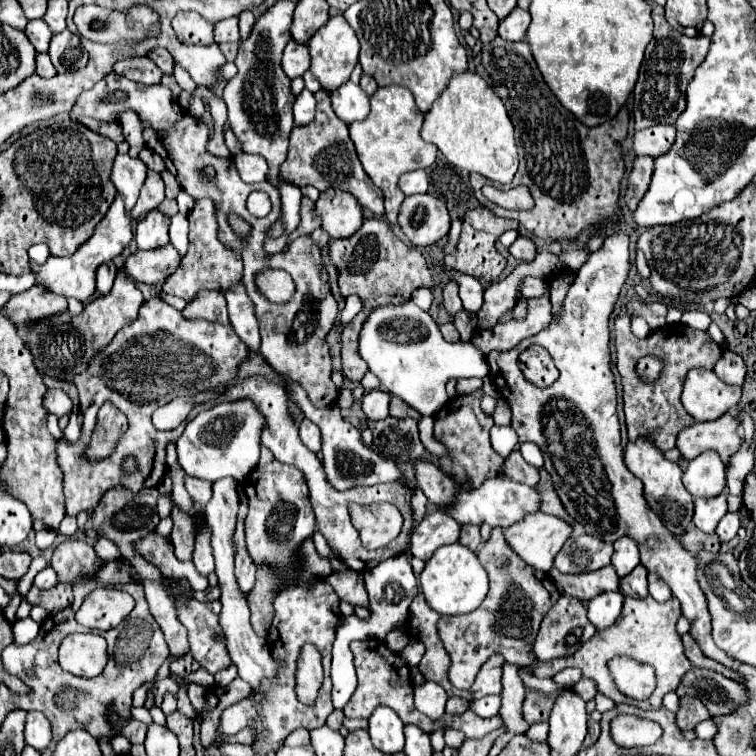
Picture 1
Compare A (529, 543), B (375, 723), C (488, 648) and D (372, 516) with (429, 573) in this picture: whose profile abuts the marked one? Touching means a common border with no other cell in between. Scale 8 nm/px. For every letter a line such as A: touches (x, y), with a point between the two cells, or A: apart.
A: apart
B: apart
C: touches (484, 596)
D: apart

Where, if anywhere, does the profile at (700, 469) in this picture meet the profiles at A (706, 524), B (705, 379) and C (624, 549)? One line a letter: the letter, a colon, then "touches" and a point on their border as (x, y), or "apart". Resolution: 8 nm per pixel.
A: touches (710, 496)
B: apart
C: apart

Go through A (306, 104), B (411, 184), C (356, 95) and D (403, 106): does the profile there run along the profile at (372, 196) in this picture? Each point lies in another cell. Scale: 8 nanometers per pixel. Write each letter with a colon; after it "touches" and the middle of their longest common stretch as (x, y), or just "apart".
A: touches (314, 114)
B: apart
C: touches (334, 111)
D: touches (365, 171)

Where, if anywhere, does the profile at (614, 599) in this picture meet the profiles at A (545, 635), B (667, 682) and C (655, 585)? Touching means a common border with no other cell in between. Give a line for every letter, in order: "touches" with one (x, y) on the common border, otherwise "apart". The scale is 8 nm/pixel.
A: touches (588, 618)
B: touches (616, 618)
C: apart

